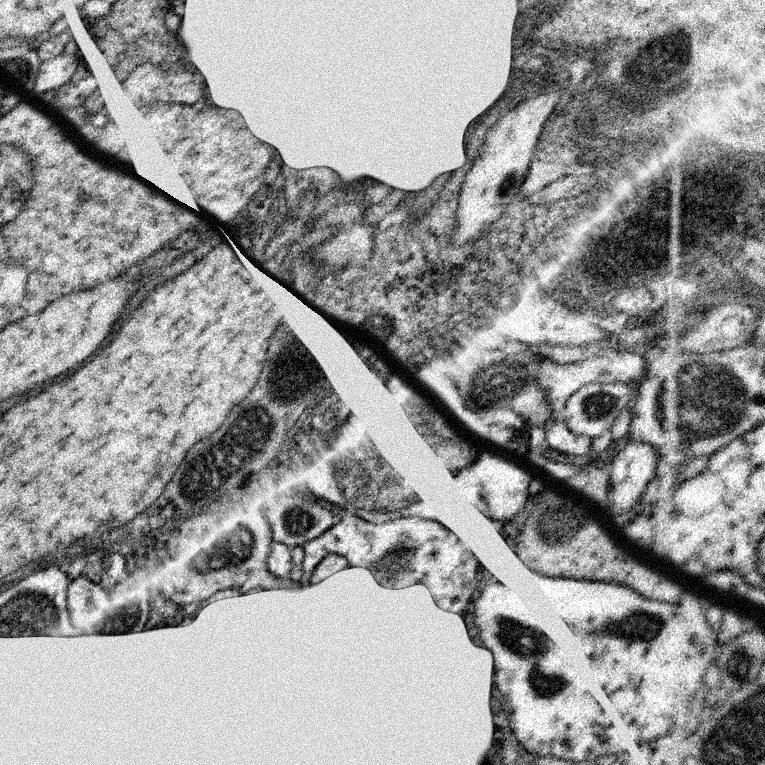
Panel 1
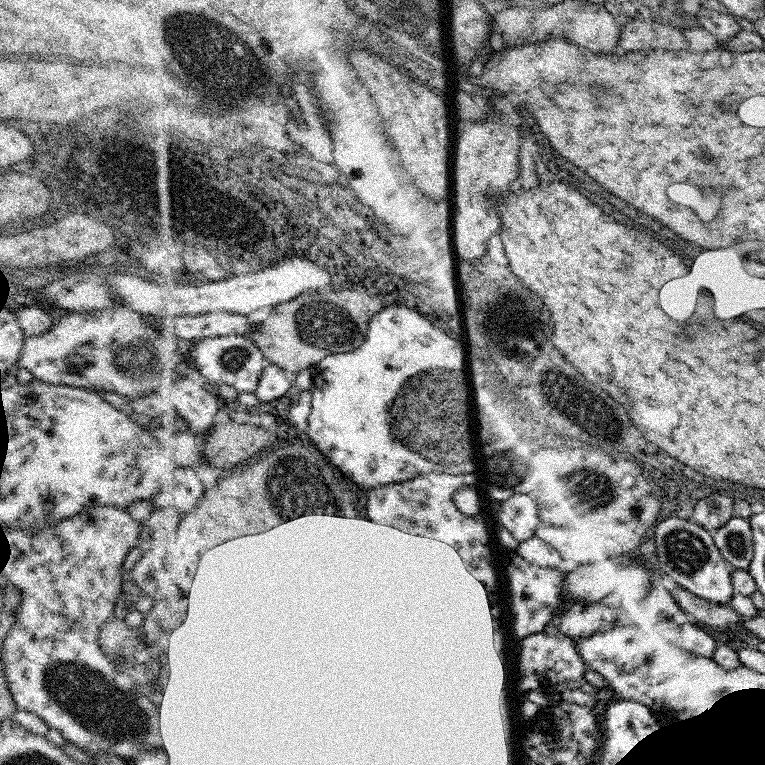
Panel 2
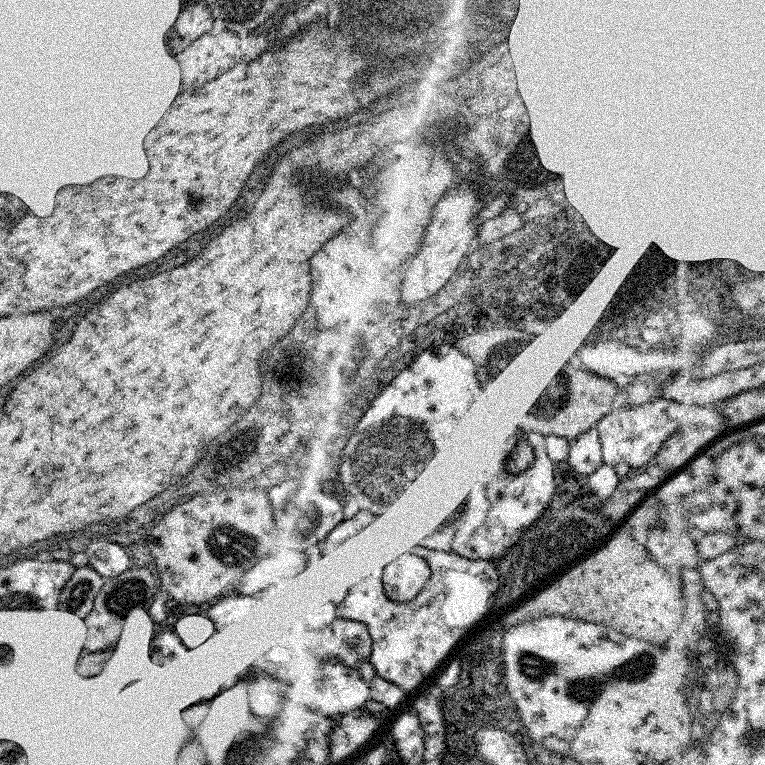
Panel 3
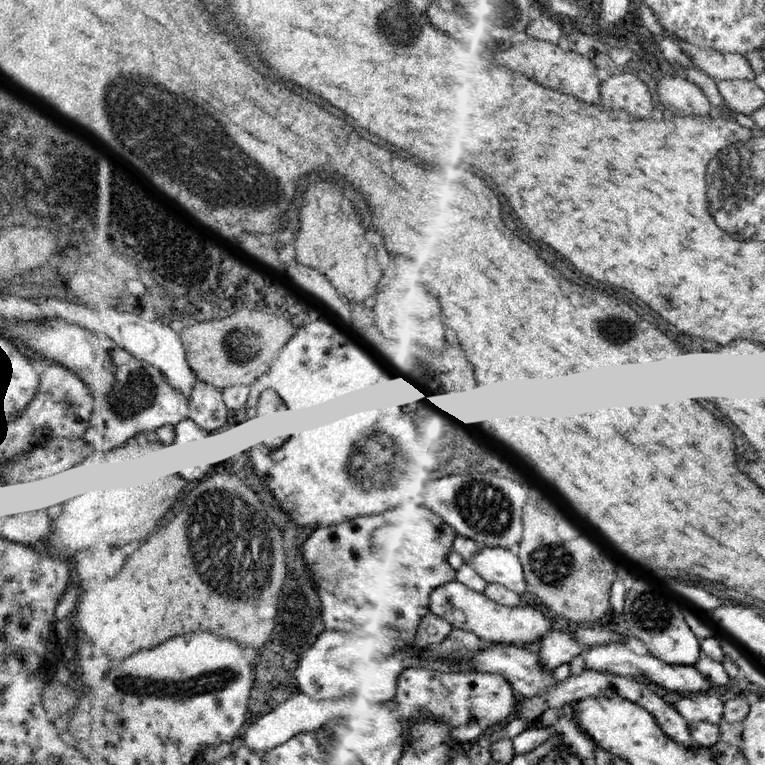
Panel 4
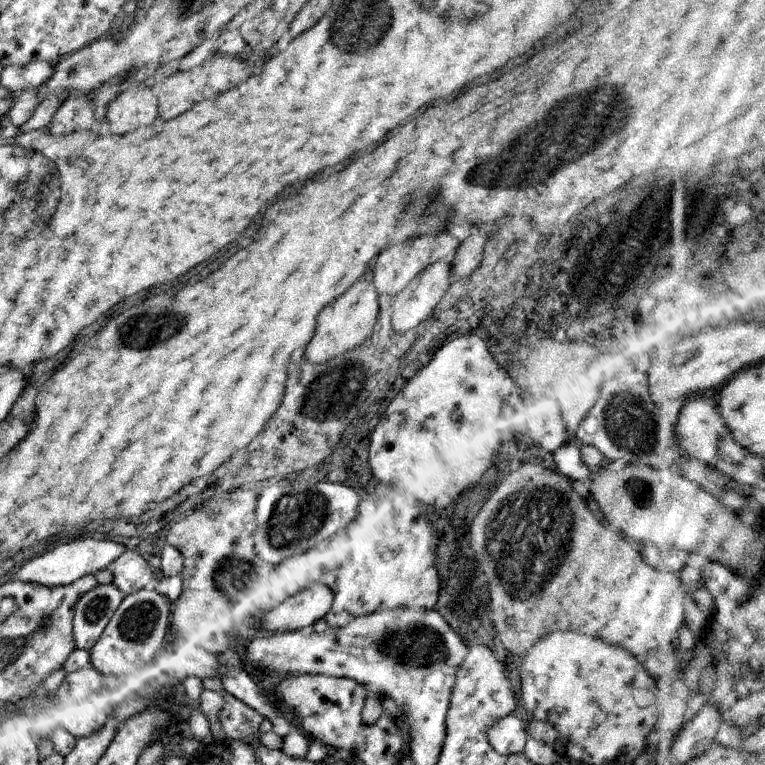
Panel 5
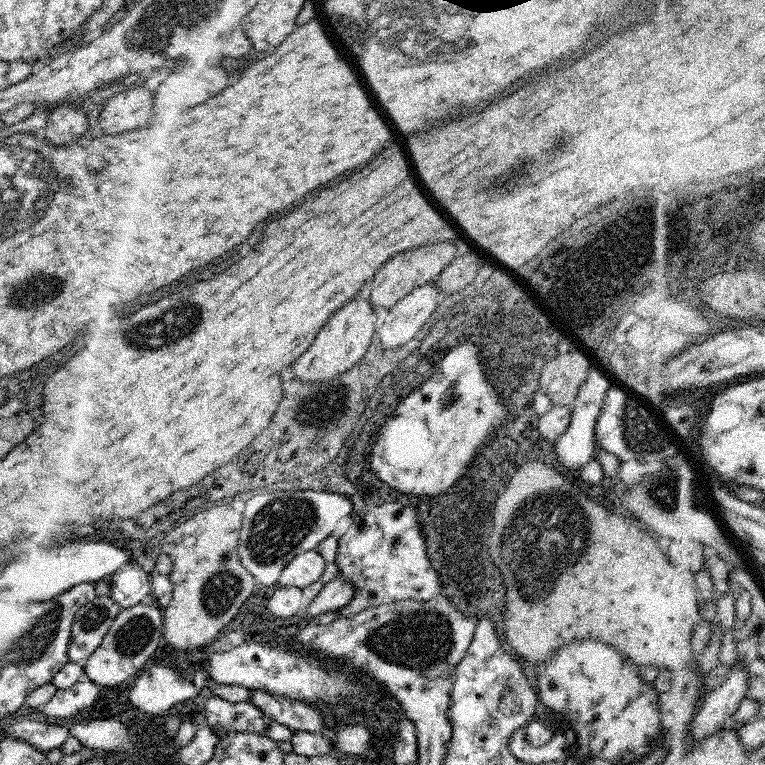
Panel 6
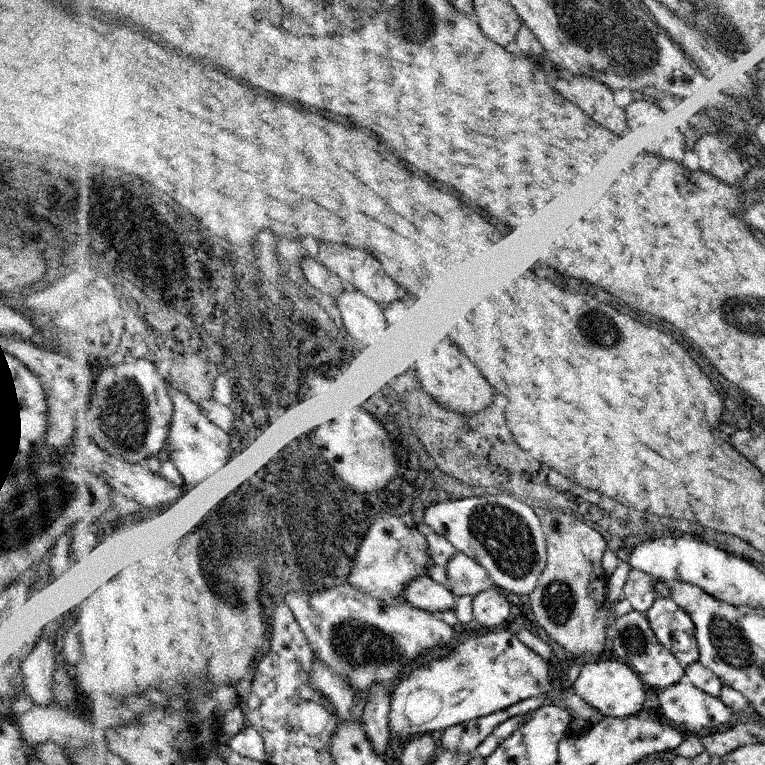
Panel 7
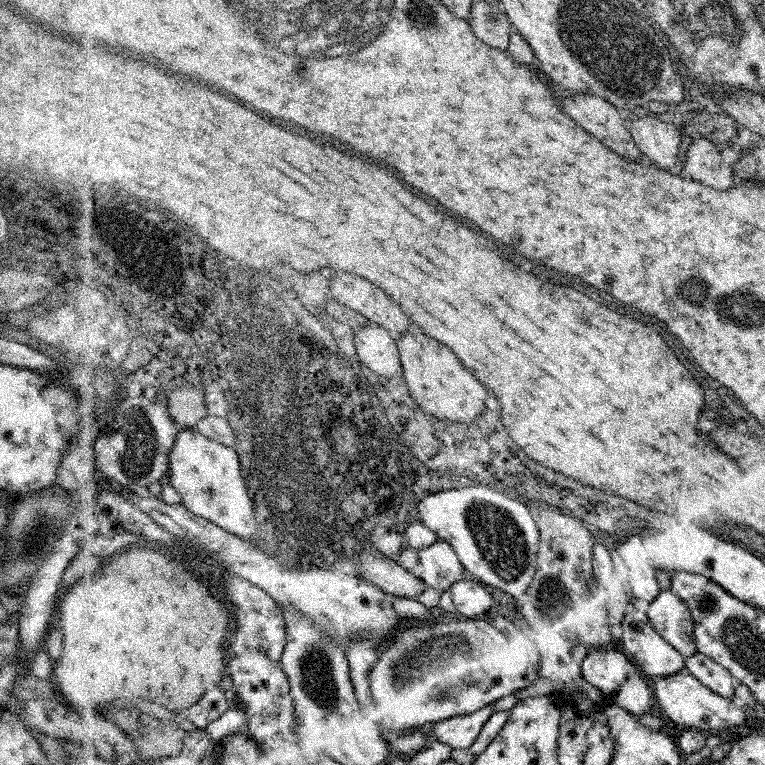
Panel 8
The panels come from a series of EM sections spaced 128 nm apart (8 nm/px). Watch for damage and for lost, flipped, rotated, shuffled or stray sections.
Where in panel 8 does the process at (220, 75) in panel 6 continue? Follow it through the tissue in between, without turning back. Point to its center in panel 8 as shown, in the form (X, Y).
(596, 115)

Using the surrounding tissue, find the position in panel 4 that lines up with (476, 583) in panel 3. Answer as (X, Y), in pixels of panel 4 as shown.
(315, 558)

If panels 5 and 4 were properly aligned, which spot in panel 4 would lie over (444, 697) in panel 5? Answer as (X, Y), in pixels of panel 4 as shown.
(317, 705)

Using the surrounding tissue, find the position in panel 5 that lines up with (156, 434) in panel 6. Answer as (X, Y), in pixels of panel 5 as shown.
(162, 425)

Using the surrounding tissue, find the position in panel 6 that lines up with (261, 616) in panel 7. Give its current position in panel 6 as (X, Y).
(515, 607)

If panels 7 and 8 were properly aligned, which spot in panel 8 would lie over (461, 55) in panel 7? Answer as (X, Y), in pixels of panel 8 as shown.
(459, 65)

